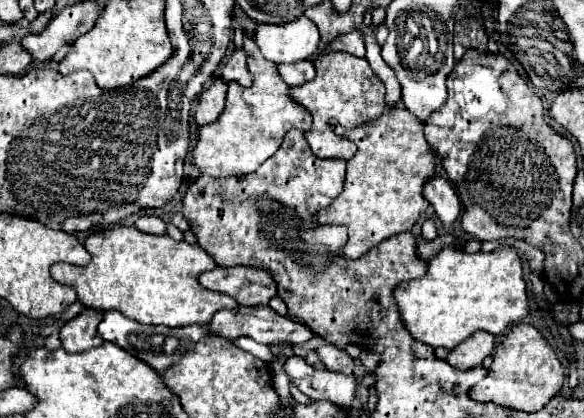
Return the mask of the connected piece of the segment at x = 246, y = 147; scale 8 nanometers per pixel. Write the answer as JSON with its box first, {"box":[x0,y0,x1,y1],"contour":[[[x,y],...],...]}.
{"box":[194,37,312,177],"contour":[[[250,37],[244,39],[244,49],[248,51],[248,69],[254,75],[254,83],[250,87],[242,87],[236,81],[228,83],[224,113],[216,123],[200,127],[200,139],[194,147],[194,163],[212,177],[248,175],[276,153],[288,129],[308,131],[312,127],[310,111],[290,97],[290,87],[280,77],[276,63],[268,61]]]}

